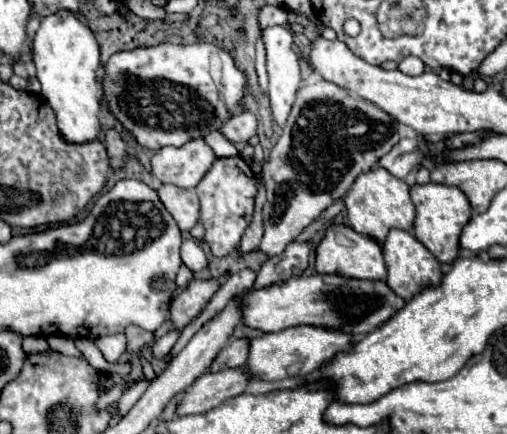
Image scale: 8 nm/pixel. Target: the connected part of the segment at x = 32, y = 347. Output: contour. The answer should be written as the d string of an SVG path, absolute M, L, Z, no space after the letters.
M26 336L24 342L22 342L22 348L24 348L26 354L38 354L38 352L46 352L48 344L40 336Z

